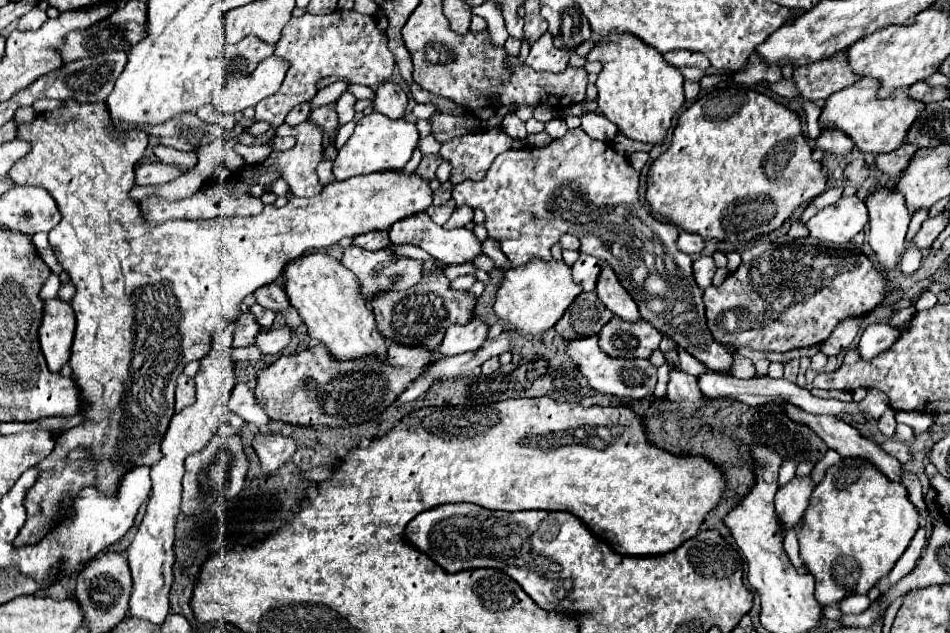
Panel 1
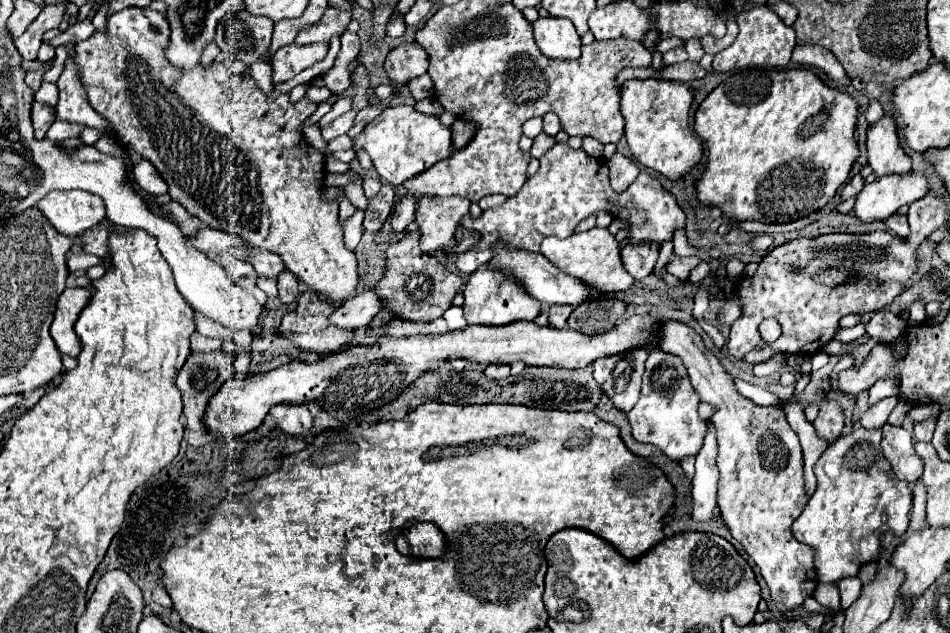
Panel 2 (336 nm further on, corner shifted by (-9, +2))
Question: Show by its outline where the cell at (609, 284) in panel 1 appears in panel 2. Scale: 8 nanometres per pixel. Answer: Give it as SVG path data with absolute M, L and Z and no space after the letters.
M664 324L664 344L660 344L660 350L678 354L688 368L688 376L696 392L700 392L700 398L718 406L712 422L718 440L718 506L726 526L762 570L778 608L786 612L802 606L804 598L814 594L818 582L812 548L800 544L790 530L792 522L808 504L804 492L804 458L796 432L790 428L786 414L780 408L758 406L736 392L732 376L688 324Z

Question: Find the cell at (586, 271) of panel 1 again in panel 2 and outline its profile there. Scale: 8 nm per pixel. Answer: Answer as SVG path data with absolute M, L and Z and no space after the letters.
M644 240L638 244L626 244L622 248L622 262L628 268L628 272L638 282L642 282L646 276L652 274L654 264L658 260L658 252L660 252L660 246L650 240Z

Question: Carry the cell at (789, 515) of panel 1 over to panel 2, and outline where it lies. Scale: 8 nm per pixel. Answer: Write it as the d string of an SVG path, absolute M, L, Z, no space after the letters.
M826 398L822 404L820 404L820 412L818 412L818 418L814 420L814 426L816 426L816 432L826 438L828 442L836 440L844 428L844 410L842 406L838 406L838 402Z

